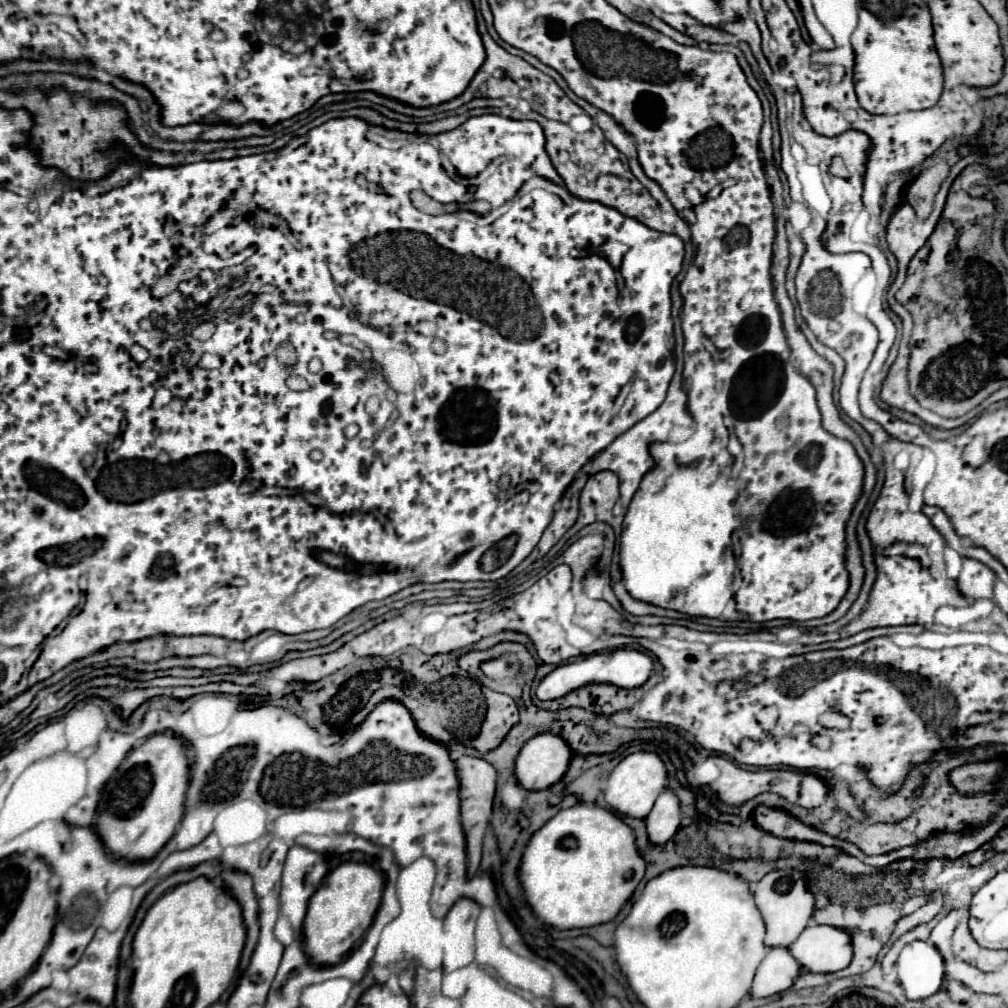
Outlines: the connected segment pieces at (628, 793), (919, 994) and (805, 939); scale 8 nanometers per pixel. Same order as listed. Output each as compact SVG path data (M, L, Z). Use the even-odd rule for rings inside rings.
M651 751L631 753L609 773L605 787L605 801L623 815L645 819L659 793L665 789L665 781L667 781L667 769L657 753Z
M913 941L903 947L897 959L899 981L909 999L925 999L941 989L943 957L935 945Z
M809 925L805 931L797 937L795 943L789 945L789 951L793 957L809 971L813 973L835 973L845 969L851 959L853 959L853 945L851 945L851 935L839 927L833 925Z

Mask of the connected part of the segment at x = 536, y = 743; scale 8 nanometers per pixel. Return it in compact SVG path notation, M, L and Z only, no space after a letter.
M539 733L531 737L517 755L517 781L529 791L547 789L565 775L571 757L573 749L563 737L555 733Z

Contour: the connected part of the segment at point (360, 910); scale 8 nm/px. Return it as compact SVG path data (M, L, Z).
M345 861L325 877L323 885L315 891L315 897L311 897L303 929L305 949L313 963L335 965L351 953L351 949L373 923L375 911L381 903L383 887L383 873L365 861Z

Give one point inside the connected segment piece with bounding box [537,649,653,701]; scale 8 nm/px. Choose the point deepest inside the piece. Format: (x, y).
(628, 668)

